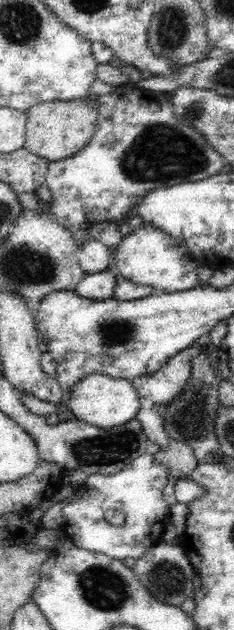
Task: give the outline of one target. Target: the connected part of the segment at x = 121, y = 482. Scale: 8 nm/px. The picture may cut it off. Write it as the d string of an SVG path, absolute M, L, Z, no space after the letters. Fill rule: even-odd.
M147 452L133 459L128 467L110 475L89 475L83 485L77 488L81 491L79 500L70 502L61 509L61 530L67 535L69 544L76 545L86 551L100 552L112 559L140 559L147 549L162 542L163 533L168 527L169 505L164 501L163 489L168 482L170 470L166 465L155 464L153 455ZM109 510L118 510L125 515L125 522L118 526L108 522Z

